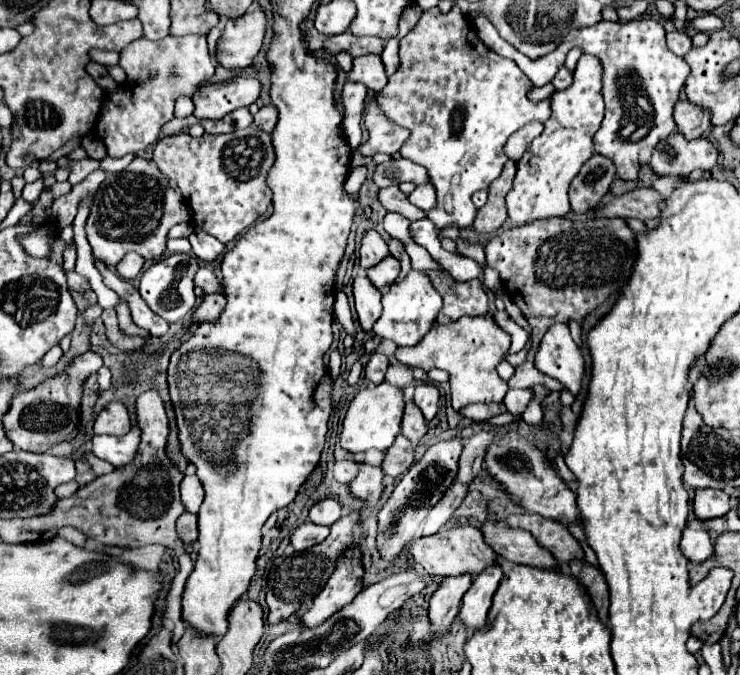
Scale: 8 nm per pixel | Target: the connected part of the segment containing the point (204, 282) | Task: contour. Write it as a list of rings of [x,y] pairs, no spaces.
[[[200,267],[198,269],[198,273],[194,277],[194,283],[198,287],[202,287],[206,293],[218,293],[220,291],[220,281],[212,273],[212,269],[208,269],[208,267]]]

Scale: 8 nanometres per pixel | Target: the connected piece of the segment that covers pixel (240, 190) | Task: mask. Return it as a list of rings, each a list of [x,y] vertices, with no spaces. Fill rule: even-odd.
[[[256,125],[226,135],[192,137],[176,133],[158,141],[152,161],[158,169],[176,181],[184,201],[192,209],[196,227],[214,235],[224,245],[252,227],[271,204],[272,191],[266,185],[270,167],[276,161],[272,135]]]

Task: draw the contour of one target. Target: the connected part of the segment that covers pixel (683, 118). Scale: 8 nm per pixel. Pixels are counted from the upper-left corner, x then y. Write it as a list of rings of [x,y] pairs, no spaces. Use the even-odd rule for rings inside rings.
[[[680,99],[674,105],[674,121],[678,131],[682,131],[682,135],[686,139],[694,139],[694,137],[702,137],[708,133],[710,125],[710,113],[704,107],[698,107],[694,103],[690,103],[688,99]]]

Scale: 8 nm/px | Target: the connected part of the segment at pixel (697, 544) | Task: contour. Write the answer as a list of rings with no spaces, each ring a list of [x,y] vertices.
[[[694,529],[684,531],[680,549],[692,563],[702,563],[714,553],[714,545],[710,541],[708,531],[694,531]]]

